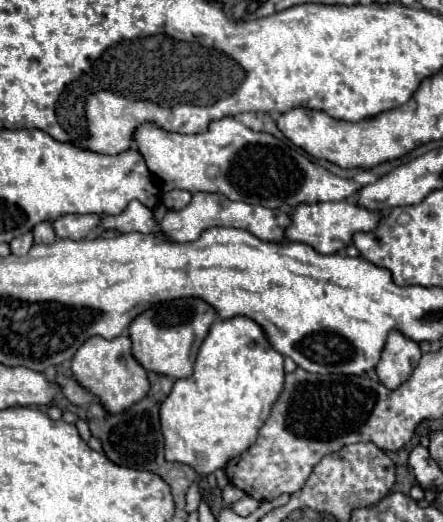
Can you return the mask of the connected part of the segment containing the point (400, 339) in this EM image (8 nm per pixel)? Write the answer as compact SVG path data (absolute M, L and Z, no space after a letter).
M392 329L382 349L382 357L376 365L380 383L388 389L396 389L402 381L408 379L412 369L418 365L420 357L422 357L422 351L418 343L404 337L400 329Z

